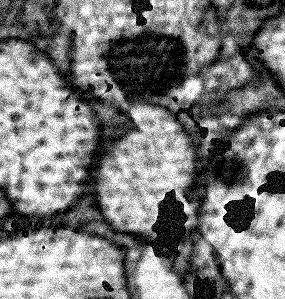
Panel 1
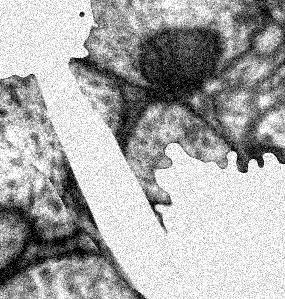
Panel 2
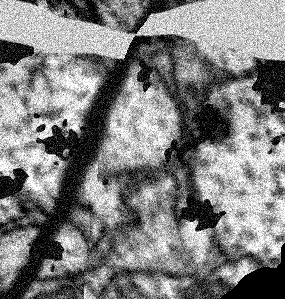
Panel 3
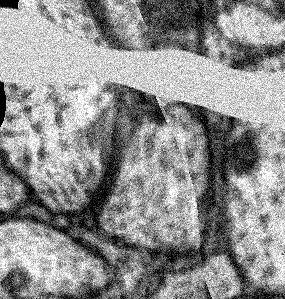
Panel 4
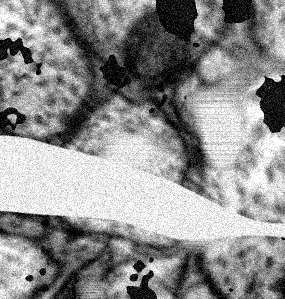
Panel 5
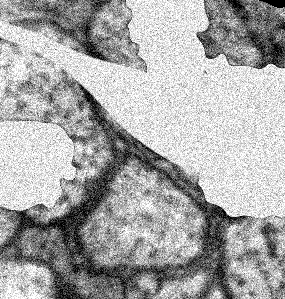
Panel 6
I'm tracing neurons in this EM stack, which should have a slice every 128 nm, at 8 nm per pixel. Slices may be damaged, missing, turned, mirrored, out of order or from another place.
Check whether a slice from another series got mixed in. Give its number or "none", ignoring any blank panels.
none

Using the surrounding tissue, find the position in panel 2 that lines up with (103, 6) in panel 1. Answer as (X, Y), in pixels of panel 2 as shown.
(122, 6)

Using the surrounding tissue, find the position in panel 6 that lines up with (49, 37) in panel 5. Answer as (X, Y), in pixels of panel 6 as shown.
(66, 95)

